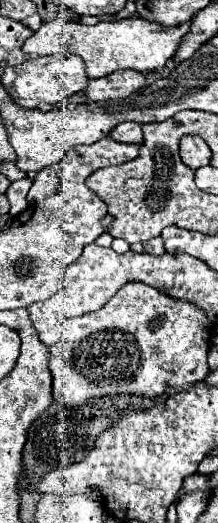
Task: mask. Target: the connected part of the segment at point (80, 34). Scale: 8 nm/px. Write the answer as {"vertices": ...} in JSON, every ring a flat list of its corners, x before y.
{"vertices":[[61,18,45,20,39,30,33,32,31,38,25,40,23,52,33,58,71,52,83,58,85,70,89,78,101,78,115,70,133,68,139,72,151,72,165,66,175,54,179,40,187,34,189,22,179,28,165,28,155,22,147,22,143,18,127,18,113,22,99,22,95,26,79,24,79,22,63,22]]}

